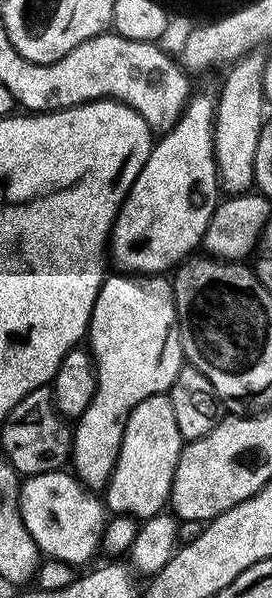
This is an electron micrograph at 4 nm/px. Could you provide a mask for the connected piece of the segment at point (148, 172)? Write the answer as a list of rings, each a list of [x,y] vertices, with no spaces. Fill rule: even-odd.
[[[193,96],[176,126],[153,144],[138,179],[134,179],[112,225],[110,257],[111,260],[112,257],[116,260],[116,265],[120,268],[117,270],[127,271],[132,275],[164,275],[201,248],[206,227],[210,223],[210,215],[214,215],[218,204],[215,130],[216,101],[213,98]]]

